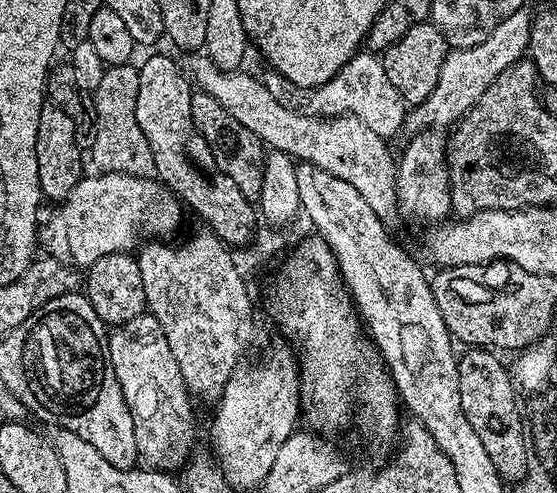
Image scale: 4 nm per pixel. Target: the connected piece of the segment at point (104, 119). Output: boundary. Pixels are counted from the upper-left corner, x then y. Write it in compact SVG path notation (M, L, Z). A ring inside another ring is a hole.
M135 65L107 67L102 81L94 91L96 103L96 135L94 144L90 147L90 162L96 165L97 171L106 174L129 174L139 178L150 178L156 173L154 152L150 152L150 144L146 140L146 132L138 125L138 76L139 69Z

